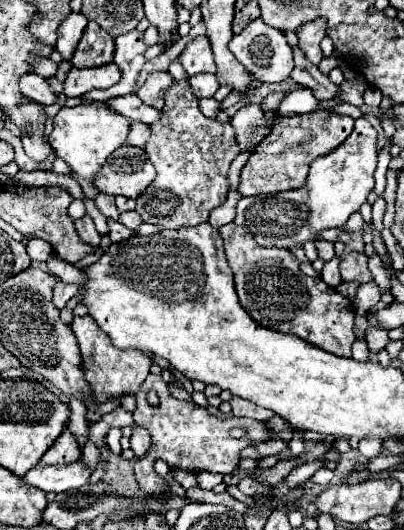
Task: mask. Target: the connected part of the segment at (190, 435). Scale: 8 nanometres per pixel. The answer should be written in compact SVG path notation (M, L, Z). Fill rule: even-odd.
M147 376L147 382L143 386L143 390L139 390L136 397L136 408L133 412L133 420L135 424L147 428L153 436L153 444L149 448L149 456L143 456L135 462L135 480L141 486L141 490L149 496L159 500L161 504L165 504L171 498L171 488L169 484L153 470L153 464L157 460L167 462L167 466L179 468L179 470L191 470L191 472L219 472L219 474L231 474L235 472L235 468L241 462L241 450L259 442L265 442L271 436L271 432L267 432L267 426L263 422L251 420L251 418L217 418L207 414L205 408L197 406L195 402L185 402L185 400L177 400L171 396L169 392L169 384L161 378L161 376ZM147 390L155 390L159 396L159 406L153 408L147 404L145 394ZM233 426L245 426L247 428L247 438L235 440L229 436L229 430Z

